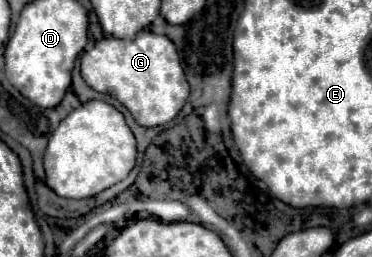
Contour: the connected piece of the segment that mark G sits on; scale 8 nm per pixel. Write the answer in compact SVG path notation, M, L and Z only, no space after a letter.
M149 30L133 40L103 38L81 54L81 76L97 92L117 98L141 126L161 126L171 122L189 96L189 84L179 62L175 44L167 36Z

